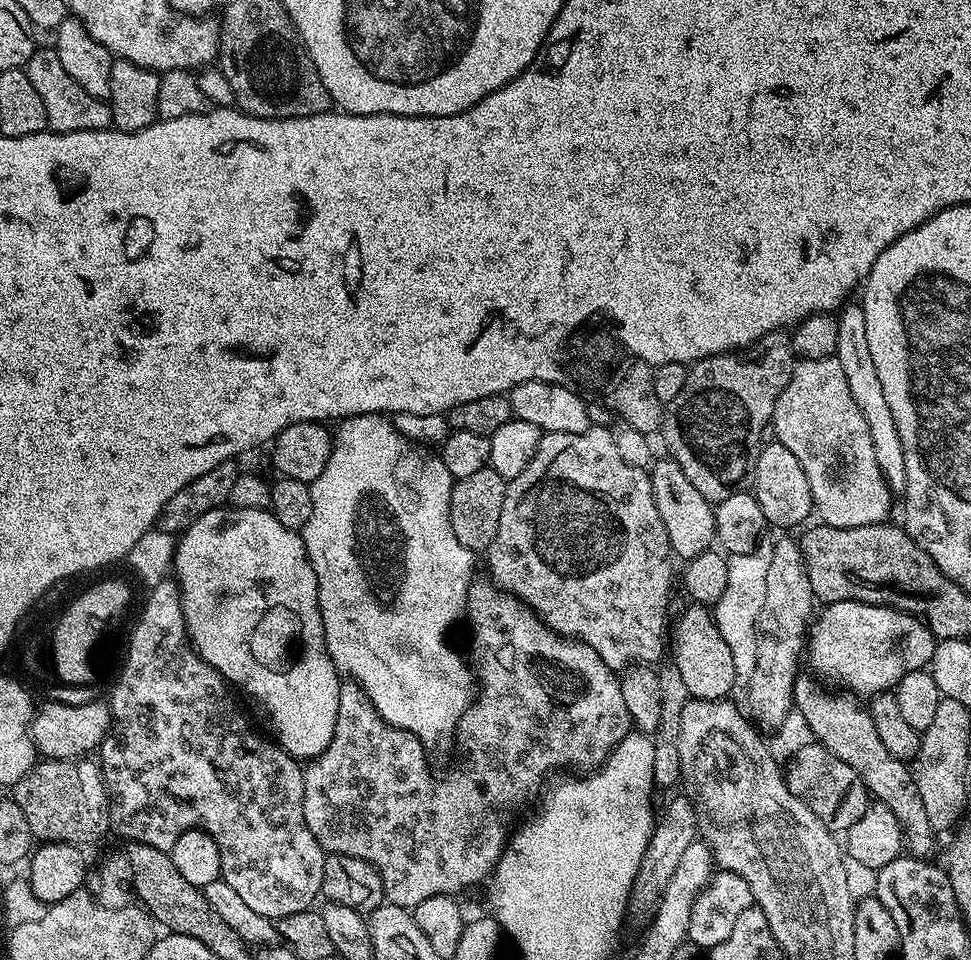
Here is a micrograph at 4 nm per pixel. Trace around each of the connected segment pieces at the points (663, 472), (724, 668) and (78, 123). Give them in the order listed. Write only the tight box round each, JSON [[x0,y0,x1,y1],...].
[[650,458,716,562],[676,607,737,700],[24,46,113,132]]

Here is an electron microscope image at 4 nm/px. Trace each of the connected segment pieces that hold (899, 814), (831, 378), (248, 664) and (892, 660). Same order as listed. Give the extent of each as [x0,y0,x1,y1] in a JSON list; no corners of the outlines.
[[792,675,938,858],[771,359,894,528],[174,506,342,762],[806,600,938,698]]

